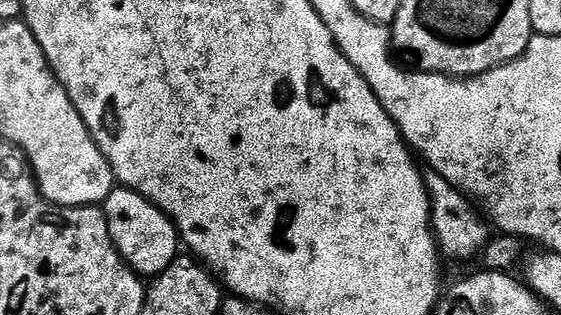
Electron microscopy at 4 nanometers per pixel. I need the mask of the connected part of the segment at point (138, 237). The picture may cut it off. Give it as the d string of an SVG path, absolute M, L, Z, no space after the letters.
M127 188L113 189L112 195L102 203L112 230L112 241L135 274L152 280L170 267L182 250L182 239L176 233L176 225L150 200Z

